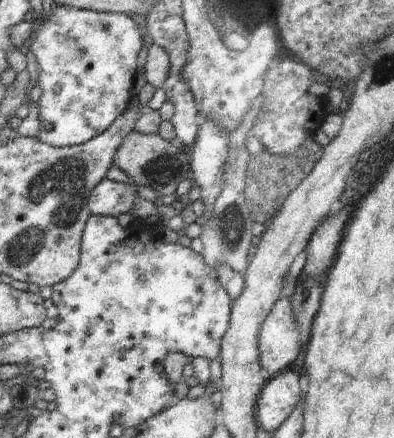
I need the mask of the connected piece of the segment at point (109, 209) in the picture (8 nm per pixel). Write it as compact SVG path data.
M106 178L91 192L88 206L92 215L117 218L119 214L129 214L136 198L141 198L137 185L123 184Z

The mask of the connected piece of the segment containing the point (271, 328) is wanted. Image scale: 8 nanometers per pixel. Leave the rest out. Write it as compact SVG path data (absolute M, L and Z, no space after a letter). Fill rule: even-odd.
M280 296L271 306L267 318L259 326L257 335L259 366L267 377L274 376L291 366L299 350L299 324L291 314L289 300Z

